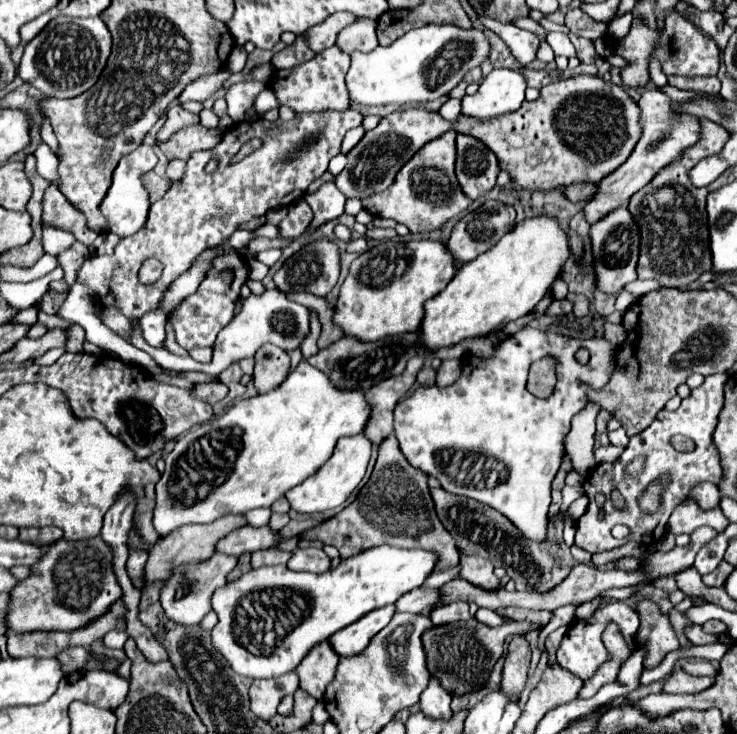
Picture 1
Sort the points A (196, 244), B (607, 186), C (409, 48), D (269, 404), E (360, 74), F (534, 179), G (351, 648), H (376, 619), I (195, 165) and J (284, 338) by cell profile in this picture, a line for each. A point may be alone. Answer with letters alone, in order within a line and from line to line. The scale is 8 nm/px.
A I
B
C E
D
F
G H
J

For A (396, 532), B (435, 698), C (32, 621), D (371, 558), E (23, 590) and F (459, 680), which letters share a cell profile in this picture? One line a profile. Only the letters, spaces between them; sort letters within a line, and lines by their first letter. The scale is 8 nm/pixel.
A
B
C E
D
F

